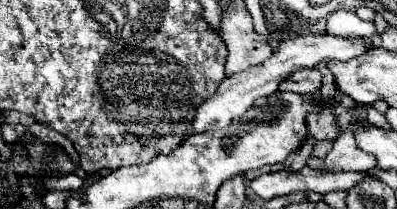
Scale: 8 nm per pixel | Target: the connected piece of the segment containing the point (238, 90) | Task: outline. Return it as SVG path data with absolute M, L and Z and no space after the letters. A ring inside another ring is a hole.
M298 36L298 38L288 38L284 42L280 42L280 46L274 50L274 54L262 64L258 66L258 70L244 70L242 74L232 74L230 78L224 78L216 90L216 94L212 98L206 98L198 110L196 110L196 120L192 120L188 124L188 130L184 134L184 138L198 134L198 132L208 132L208 130L220 130L226 128L232 120L240 118L252 104L256 98L260 96L270 96L278 90L278 84L296 70L302 68L312 68L322 60L330 60L330 58L338 58L342 62L362 54L362 50L370 44L370 40L366 38L340 38L340 36Z

